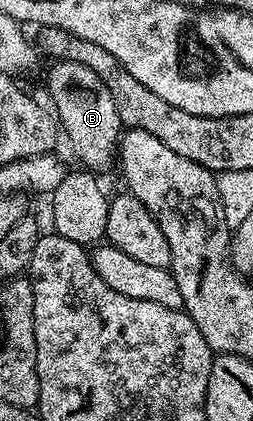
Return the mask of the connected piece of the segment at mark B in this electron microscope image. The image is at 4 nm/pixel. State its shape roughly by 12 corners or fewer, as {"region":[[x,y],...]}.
{"region":[[80,61],[46,71],[61,134],[83,168],[116,163],[124,134],[104,81]]}

